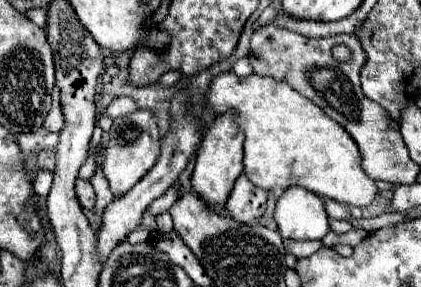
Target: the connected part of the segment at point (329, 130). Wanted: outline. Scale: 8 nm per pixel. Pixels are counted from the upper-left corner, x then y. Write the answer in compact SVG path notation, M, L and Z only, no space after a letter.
M225 71L211 81L205 105L215 117L235 111L235 123L245 135L245 175L253 185L265 191L301 185L319 197L357 207L373 201L377 187L361 169L361 155L353 137L287 83L275 83L275 79L255 73L237 77Z

